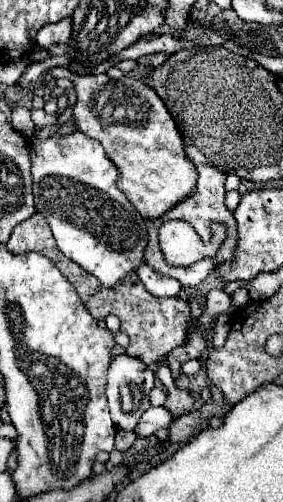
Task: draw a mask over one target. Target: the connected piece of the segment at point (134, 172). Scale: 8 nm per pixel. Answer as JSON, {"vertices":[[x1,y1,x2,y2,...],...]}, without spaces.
{"vertices":[[56,67,50,75,56,79,66,77,74,83,78,103,74,105,72,117,76,119,78,131,102,143,106,155,120,171,118,187,144,219,162,217,162,213,196,191,196,165,188,159,184,139,164,101,152,87,126,75,122,79,110,79,104,73,76,75,66,67]]}

